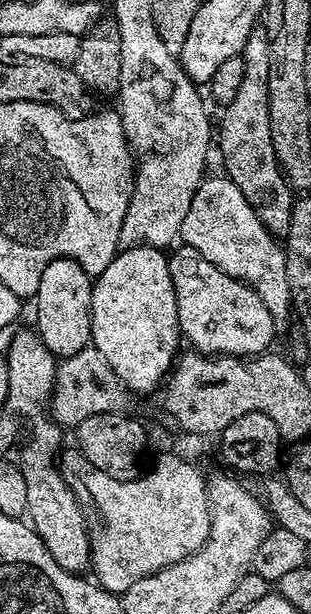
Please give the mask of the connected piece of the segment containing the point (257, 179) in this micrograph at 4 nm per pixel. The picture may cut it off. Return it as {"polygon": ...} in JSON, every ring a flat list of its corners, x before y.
{"polygon":[[257,25,252,28,250,37,246,37,246,45,242,52,245,72,242,78,242,85,238,88,234,101,226,107,228,116,224,124,218,127,218,147,224,154,224,171,227,178,242,189,242,197,250,201,250,205,258,213,260,220,268,226,269,231,277,237,284,237,288,234,290,217,292,216,292,204,294,192,288,185,282,169,278,165,278,157,274,153,274,141,270,137,270,61,272,60,272,41,268,38,267,26]]}

